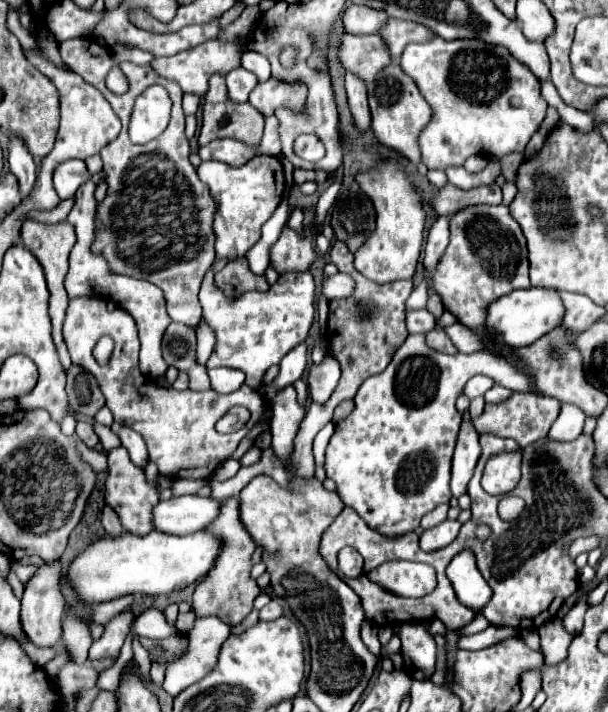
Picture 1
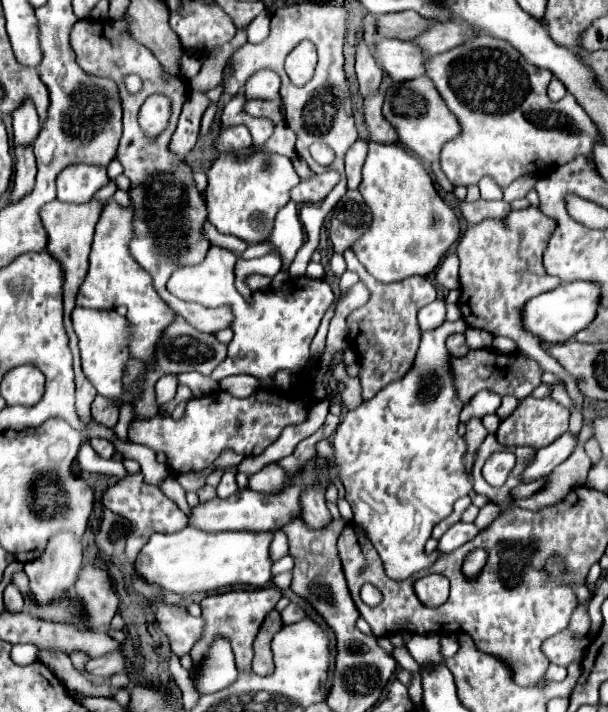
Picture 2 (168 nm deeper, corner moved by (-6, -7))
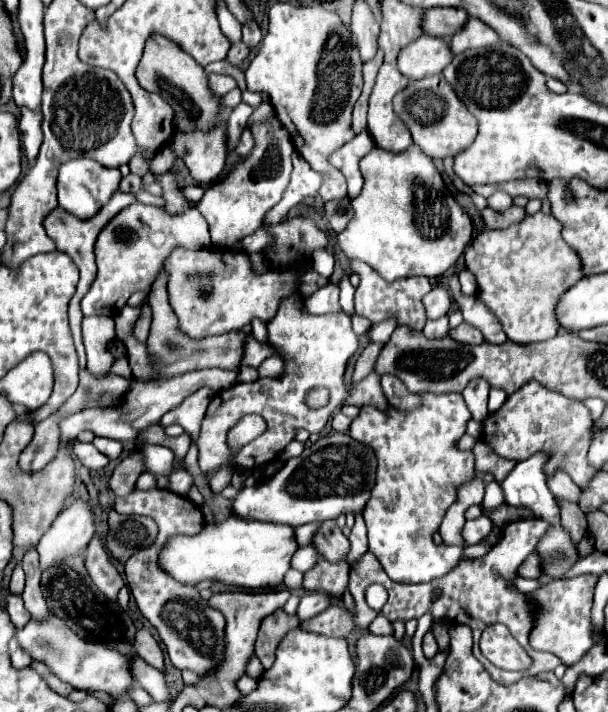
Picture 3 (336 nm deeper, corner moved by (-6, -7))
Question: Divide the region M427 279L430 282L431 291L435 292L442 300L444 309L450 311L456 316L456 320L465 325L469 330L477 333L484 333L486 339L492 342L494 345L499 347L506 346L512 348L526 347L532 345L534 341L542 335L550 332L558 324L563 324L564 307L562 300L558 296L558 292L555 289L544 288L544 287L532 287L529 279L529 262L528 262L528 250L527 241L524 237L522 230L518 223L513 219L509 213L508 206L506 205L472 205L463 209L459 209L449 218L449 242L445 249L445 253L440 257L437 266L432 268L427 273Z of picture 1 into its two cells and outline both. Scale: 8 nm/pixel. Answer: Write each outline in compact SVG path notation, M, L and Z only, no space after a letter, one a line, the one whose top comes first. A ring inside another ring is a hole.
M472 205L459 209L449 218L449 242L437 266L427 273L431 291L442 300L444 309L456 316L456 320L473 332L482 333L485 311L489 303L511 291L531 287L527 241L518 223L506 205Z
M530 287L515 290L489 303L485 311L485 326L482 333L486 339L499 347L526 347L558 324L563 324L564 307L555 289Z

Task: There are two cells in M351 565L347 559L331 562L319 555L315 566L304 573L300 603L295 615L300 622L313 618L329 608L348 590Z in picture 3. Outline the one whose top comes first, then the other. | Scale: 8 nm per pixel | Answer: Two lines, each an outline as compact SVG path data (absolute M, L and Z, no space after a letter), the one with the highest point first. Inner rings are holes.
M319 555L315 566L304 573L301 590L325 593L334 601L340 601L348 590L350 568L346 558L331 562Z
M302 592L295 615L300 622L313 618L334 604L332 597L321 592Z

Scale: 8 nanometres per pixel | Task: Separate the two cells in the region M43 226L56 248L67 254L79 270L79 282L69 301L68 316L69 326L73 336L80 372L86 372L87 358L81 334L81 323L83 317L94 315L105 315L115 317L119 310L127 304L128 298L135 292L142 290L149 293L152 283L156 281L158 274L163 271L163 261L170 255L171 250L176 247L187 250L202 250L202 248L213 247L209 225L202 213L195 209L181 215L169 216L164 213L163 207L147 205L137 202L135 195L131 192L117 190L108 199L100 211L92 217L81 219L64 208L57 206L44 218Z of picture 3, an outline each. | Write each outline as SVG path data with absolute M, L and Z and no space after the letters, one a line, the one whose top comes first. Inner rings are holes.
M117 190L117 192L114 192L112 196L109 197L108 203L106 203L103 208L100 208L100 211L95 216L81 219L73 216L70 212L65 211L64 208L57 206L52 209L52 212L49 212L48 216L46 216L43 221L46 234L52 239L52 241L54 241L54 243L56 243L57 250L67 254L67 256L74 261L74 264L76 264L79 270L79 282L72 295L72 299L69 301L68 316L80 372L86 372L85 366L87 366L85 347L83 345L81 334L81 323L83 320L81 301L85 294L88 293L88 289L94 283L97 275L94 253L96 237L98 237L99 232L101 232L102 228L106 226L107 222L111 220L113 216L116 216L117 212L120 212L120 210L136 201L137 199L133 193Z
M136 201L117 212L96 237L94 253L97 275L81 301L83 317L115 317L132 294L139 290L149 293L152 283L163 271L163 261L176 247L187 250L213 247L208 222L199 210L169 216L164 213L163 207Z

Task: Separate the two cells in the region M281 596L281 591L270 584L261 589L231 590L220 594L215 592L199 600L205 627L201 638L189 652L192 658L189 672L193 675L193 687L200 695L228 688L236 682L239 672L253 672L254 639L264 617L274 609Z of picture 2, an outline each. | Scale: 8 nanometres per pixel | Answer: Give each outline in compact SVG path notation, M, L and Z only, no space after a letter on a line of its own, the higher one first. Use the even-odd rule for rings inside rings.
M270 584L261 589L231 590L220 594L215 592L208 594L207 597L202 597L199 603L202 608L201 615L204 617L205 627L201 638L197 640L196 644L193 645L192 651L189 652L192 658L190 674L194 675L197 669L200 668L201 661L205 660L210 647L212 647L213 640L216 638L229 640L239 672L253 672L254 639L261 628L264 617L274 609L281 596L281 591Z
M213 640L208 655L192 676L194 688L200 695L211 694L228 688L236 682L239 671L229 640Z

